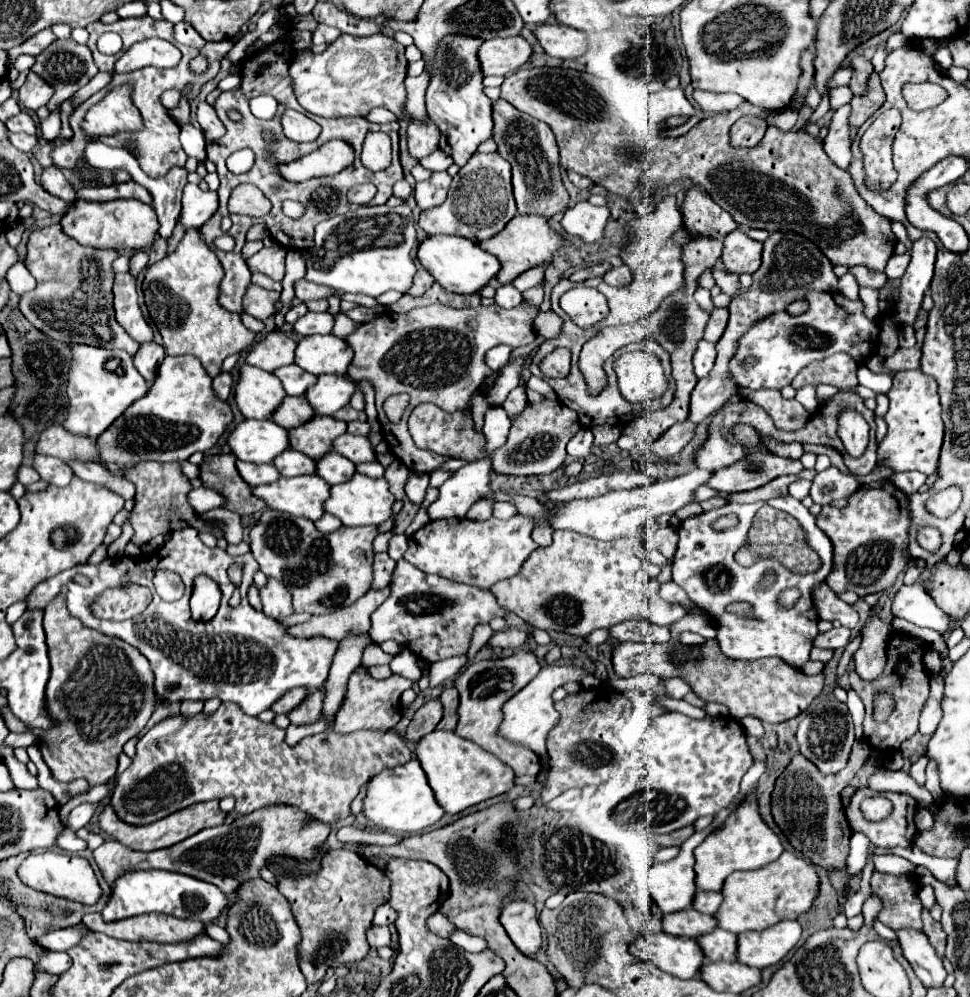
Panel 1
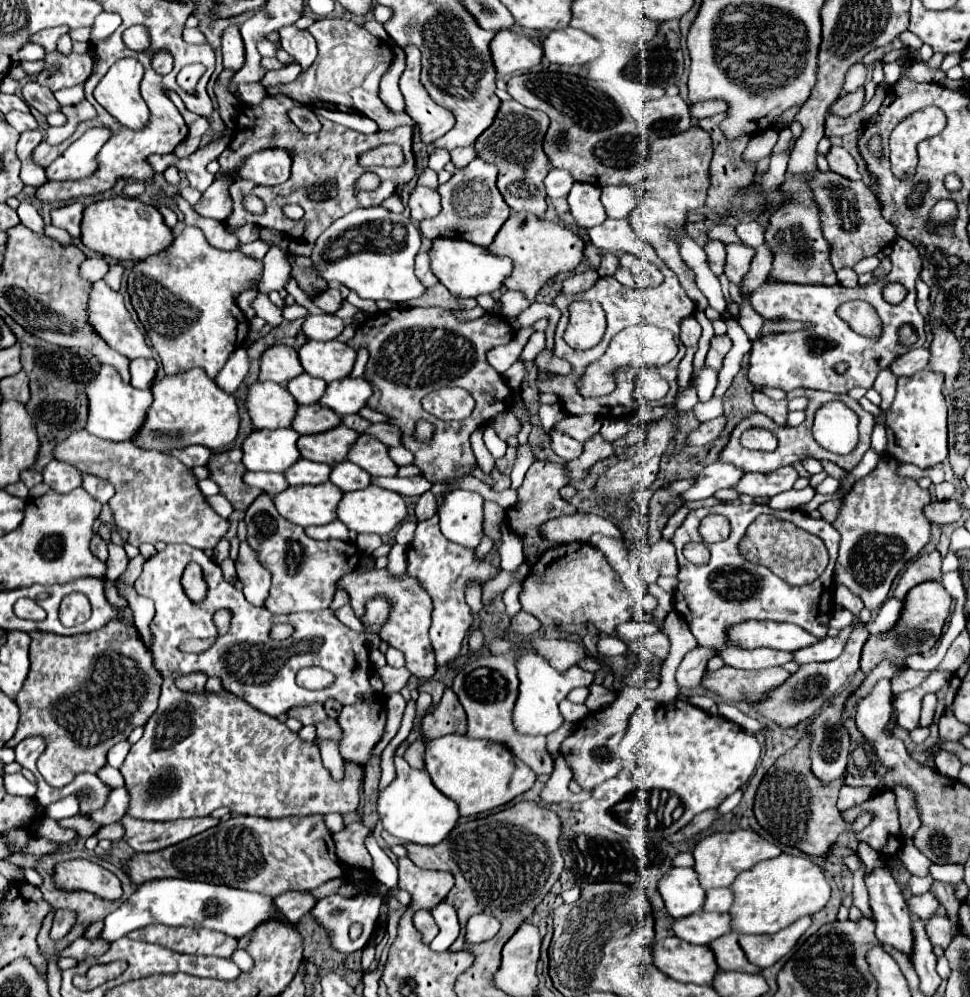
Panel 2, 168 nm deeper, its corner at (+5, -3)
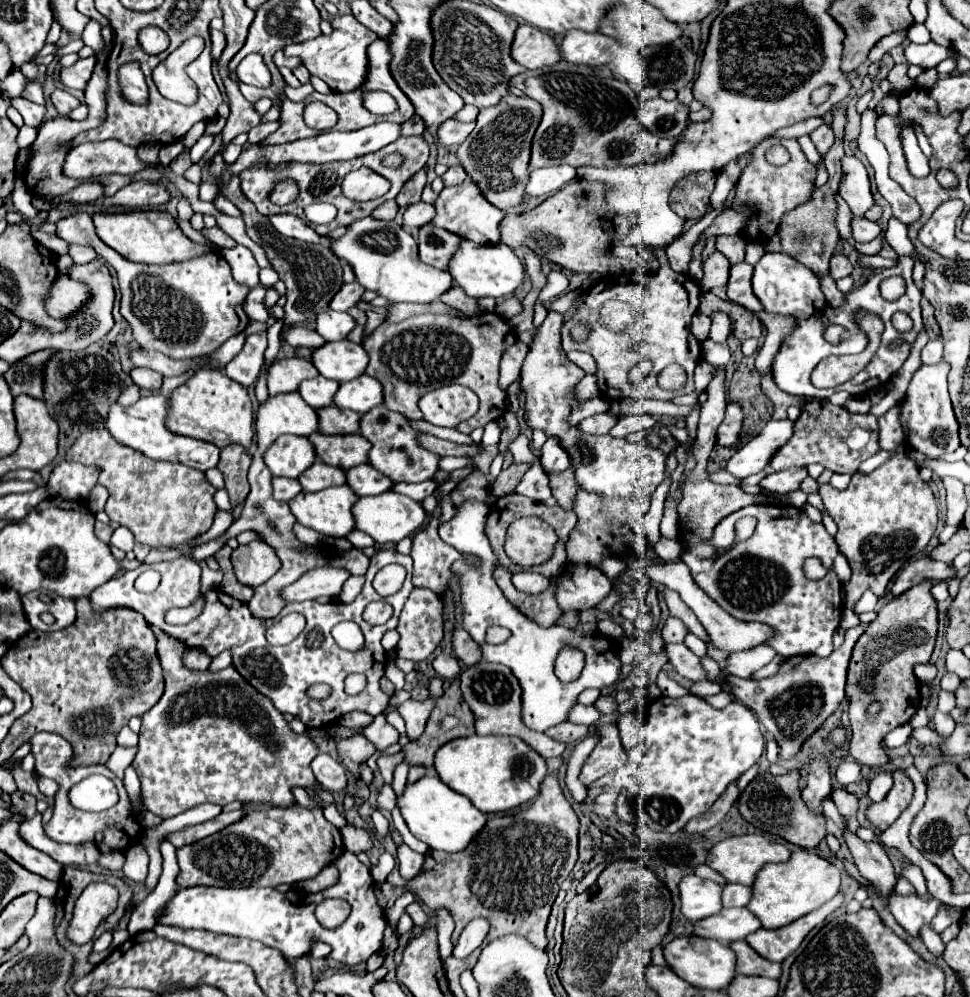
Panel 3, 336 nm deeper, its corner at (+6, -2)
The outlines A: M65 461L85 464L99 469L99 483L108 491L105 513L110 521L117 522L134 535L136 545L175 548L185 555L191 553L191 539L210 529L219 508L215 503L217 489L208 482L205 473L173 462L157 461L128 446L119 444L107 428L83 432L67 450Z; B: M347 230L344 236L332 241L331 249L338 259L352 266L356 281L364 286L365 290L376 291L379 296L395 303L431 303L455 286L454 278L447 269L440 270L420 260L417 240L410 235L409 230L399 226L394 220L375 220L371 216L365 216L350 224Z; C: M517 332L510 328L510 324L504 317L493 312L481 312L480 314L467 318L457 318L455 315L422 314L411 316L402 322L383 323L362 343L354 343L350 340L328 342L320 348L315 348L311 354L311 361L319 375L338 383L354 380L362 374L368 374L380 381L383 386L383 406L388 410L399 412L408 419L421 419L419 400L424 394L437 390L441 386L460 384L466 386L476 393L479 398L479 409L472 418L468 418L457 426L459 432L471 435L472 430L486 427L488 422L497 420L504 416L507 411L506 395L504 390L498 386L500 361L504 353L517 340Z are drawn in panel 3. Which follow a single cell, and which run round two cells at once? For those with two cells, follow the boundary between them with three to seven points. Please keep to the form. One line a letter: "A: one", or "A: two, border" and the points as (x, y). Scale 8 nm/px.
A: one
B: one
C: two, border (361, 343), (369, 357), (365, 373)

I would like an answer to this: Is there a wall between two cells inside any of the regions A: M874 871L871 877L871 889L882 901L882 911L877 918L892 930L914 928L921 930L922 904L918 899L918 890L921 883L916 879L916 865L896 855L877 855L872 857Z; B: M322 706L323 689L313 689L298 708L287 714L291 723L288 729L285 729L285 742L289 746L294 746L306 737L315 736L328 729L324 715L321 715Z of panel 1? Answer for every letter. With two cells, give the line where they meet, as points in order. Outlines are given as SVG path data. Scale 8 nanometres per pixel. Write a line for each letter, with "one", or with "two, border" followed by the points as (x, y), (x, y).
A: two, border (874, 871), (891, 874), (914, 873)
B: two, border (321, 715), (313, 723), (290, 723)

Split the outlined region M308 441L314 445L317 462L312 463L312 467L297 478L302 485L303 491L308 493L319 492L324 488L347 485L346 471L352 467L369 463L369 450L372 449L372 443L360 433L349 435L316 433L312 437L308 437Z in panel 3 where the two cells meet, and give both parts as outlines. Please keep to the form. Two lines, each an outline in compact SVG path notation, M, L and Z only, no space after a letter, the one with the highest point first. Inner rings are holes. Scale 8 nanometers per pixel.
M360 433L345 435L313 434L308 441L314 445L317 459L345 471L369 463L372 443Z
M319 459L312 463L312 467L302 473L297 480L300 481L303 491L308 493L319 492L324 488L347 485L345 470L324 464Z

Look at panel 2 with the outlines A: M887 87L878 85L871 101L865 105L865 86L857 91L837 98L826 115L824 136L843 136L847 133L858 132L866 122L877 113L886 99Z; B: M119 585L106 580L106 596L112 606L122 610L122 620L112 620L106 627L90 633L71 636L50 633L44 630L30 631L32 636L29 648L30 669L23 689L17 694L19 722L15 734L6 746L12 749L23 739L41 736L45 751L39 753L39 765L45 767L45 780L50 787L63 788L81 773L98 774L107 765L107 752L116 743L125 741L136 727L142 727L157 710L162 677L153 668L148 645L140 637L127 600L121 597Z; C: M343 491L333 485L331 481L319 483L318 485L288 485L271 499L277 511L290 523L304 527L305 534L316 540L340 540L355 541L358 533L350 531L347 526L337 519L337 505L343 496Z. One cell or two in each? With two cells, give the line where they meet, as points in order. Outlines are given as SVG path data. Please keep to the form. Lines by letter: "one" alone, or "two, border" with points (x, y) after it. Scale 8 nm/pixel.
A: two, border (865, 105), (847, 116), (830, 112)
B: one
C: two, border (336, 519), (334, 518), (324, 524), (310, 525), (304, 528)

